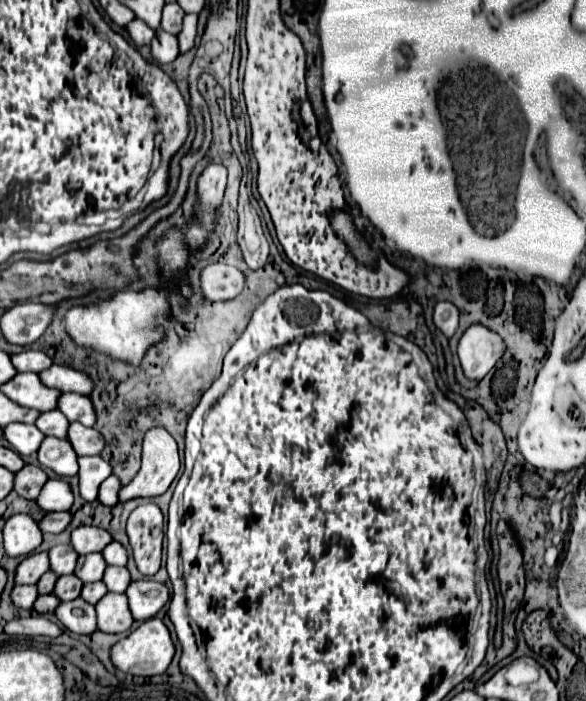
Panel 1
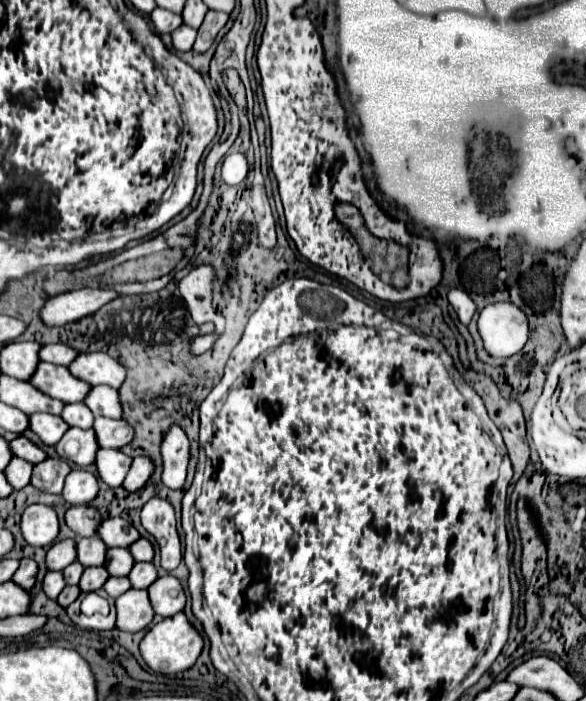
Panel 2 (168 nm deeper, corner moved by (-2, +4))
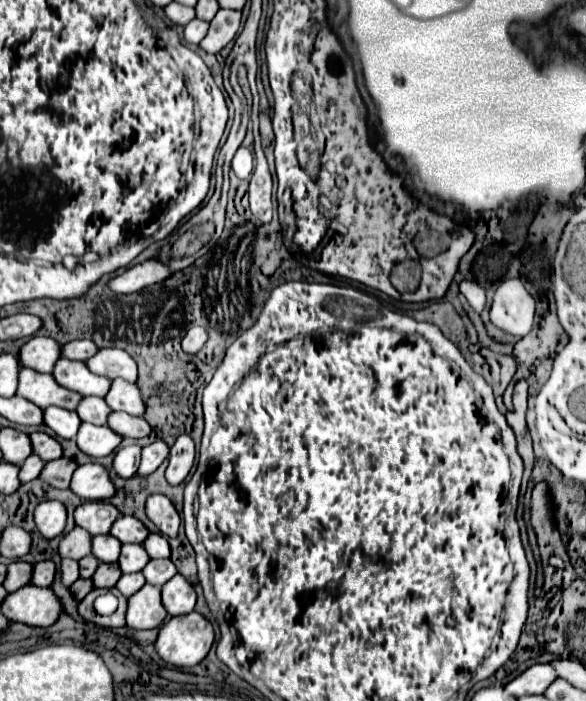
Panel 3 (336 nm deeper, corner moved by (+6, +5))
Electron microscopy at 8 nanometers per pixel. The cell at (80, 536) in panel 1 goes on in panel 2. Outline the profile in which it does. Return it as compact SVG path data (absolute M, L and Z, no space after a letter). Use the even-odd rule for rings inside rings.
M108 518L108 520L102 520L100 526L98 526L98 530L96 530L96 536L100 536L100 540L108 548L114 548L114 546L126 548L132 542L136 542L136 538L140 538L140 534L124 518Z

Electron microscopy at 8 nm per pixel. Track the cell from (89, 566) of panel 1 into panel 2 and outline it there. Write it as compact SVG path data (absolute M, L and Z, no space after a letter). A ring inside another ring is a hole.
M108 548L106 552L106 570L110 576L126 576L132 568L132 556L126 548Z

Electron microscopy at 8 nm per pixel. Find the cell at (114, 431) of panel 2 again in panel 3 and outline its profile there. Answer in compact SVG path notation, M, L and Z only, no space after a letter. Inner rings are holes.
M116 411L110 415L108 419L108 427L110 429L116 429L116 433L124 435L124 437L134 437L134 439L140 439L140 437L146 437L150 435L152 427L148 425L148 421L144 417L136 417L136 415L128 415L124 411Z

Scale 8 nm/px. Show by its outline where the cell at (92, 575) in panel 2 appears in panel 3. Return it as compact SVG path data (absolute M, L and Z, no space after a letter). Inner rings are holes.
M100 563L100 569L94 573L92 581L96 581L96 587L112 589L120 577L122 577L122 571L116 563Z

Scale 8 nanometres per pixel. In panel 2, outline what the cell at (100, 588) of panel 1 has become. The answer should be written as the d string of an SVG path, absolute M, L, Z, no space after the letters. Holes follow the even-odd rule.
M108 578L106 584L102 586L102 590L114 600L120 594L124 594L126 590L130 590L130 582L128 582L128 578Z

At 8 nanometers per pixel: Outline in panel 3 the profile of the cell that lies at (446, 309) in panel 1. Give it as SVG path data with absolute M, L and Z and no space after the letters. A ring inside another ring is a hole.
M466 279L466 281L460 283L460 293L470 301L470 305L476 311L482 311L486 307L486 289L480 283Z

